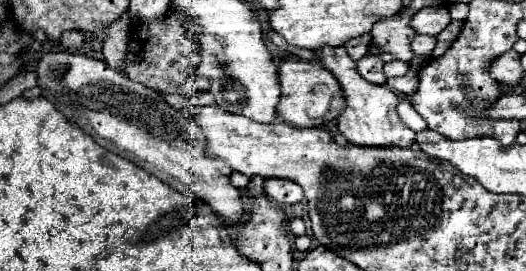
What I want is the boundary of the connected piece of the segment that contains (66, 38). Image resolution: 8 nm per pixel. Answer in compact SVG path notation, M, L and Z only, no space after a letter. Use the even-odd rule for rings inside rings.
M66 32L66 34L62 34L60 44L68 50L78 50L84 44L84 36L82 36L82 32Z

